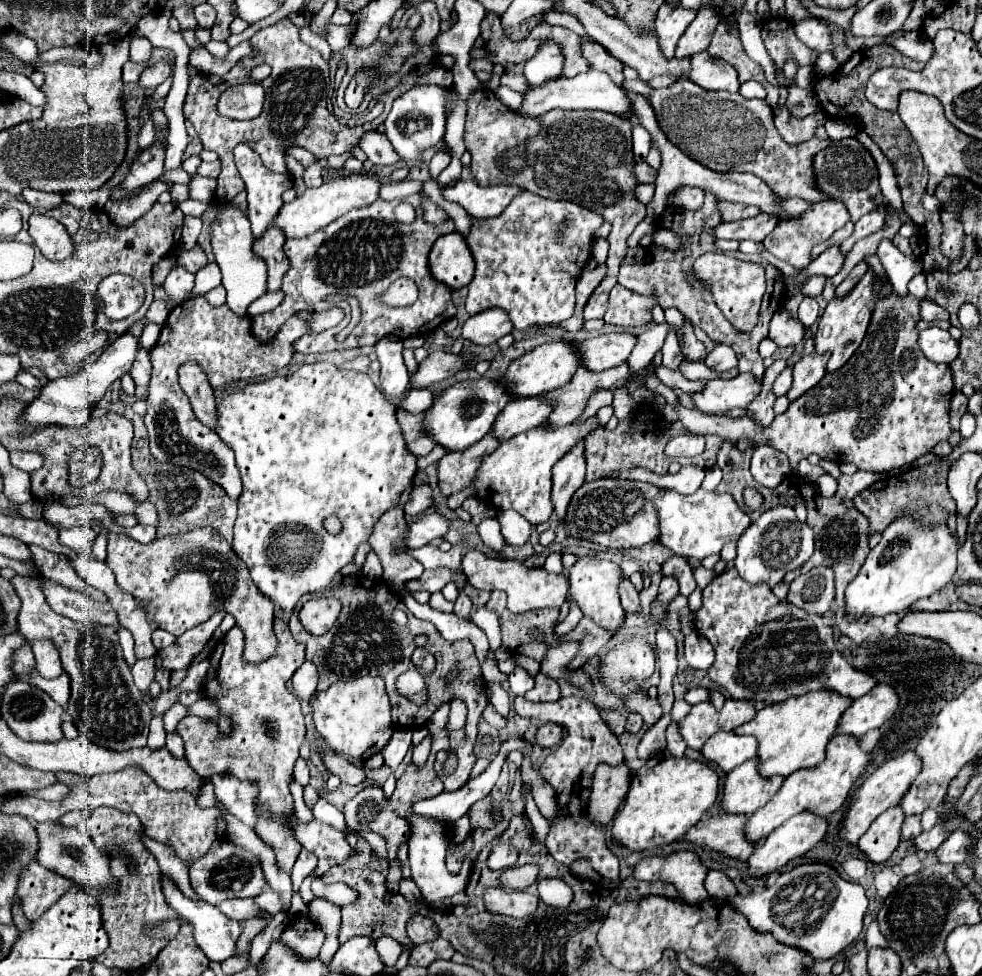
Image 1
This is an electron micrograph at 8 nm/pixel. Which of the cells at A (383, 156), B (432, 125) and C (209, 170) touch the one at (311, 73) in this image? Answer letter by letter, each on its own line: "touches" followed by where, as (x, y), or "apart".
A: touches (363, 133)
B: touches (409, 89)
C: touches (220, 168)

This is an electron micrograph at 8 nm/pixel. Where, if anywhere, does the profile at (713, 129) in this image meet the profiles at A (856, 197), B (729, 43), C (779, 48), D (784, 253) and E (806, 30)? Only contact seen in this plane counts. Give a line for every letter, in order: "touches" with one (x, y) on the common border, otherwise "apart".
A: touches (813, 173)
B: touches (768, 104)
C: apart
D: touches (817, 201)
E: apart

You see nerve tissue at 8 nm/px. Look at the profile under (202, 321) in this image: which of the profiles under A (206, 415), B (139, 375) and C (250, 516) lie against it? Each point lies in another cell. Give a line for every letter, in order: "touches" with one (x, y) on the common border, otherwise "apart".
A: touches (188, 396)
B: touches (151, 367)
C: touches (226, 444)

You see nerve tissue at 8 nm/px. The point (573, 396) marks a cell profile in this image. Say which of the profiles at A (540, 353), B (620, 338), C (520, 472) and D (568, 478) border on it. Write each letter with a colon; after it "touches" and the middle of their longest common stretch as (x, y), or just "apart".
A: touches (566, 384)
B: touches (603, 369)
C: touches (561, 425)
D: apart

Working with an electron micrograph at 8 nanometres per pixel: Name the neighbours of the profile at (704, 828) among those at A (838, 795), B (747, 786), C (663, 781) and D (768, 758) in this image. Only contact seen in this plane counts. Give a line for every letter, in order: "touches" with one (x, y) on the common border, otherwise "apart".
A: touches (747, 833)
B: touches (733, 813)
C: touches (690, 828)
D: apart

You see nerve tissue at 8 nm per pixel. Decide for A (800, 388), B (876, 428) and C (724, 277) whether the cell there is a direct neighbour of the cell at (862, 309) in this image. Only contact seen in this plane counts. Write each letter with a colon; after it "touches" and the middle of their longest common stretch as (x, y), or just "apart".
A: touches (828, 358)
B: touches (864, 334)
C: apart

